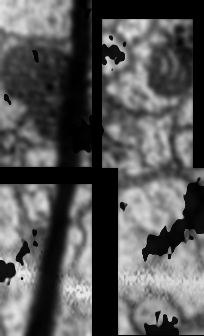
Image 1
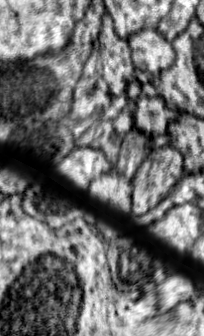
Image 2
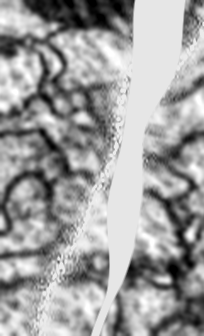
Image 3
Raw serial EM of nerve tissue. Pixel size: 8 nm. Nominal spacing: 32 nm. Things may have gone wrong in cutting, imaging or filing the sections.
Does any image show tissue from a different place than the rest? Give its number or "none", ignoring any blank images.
3

